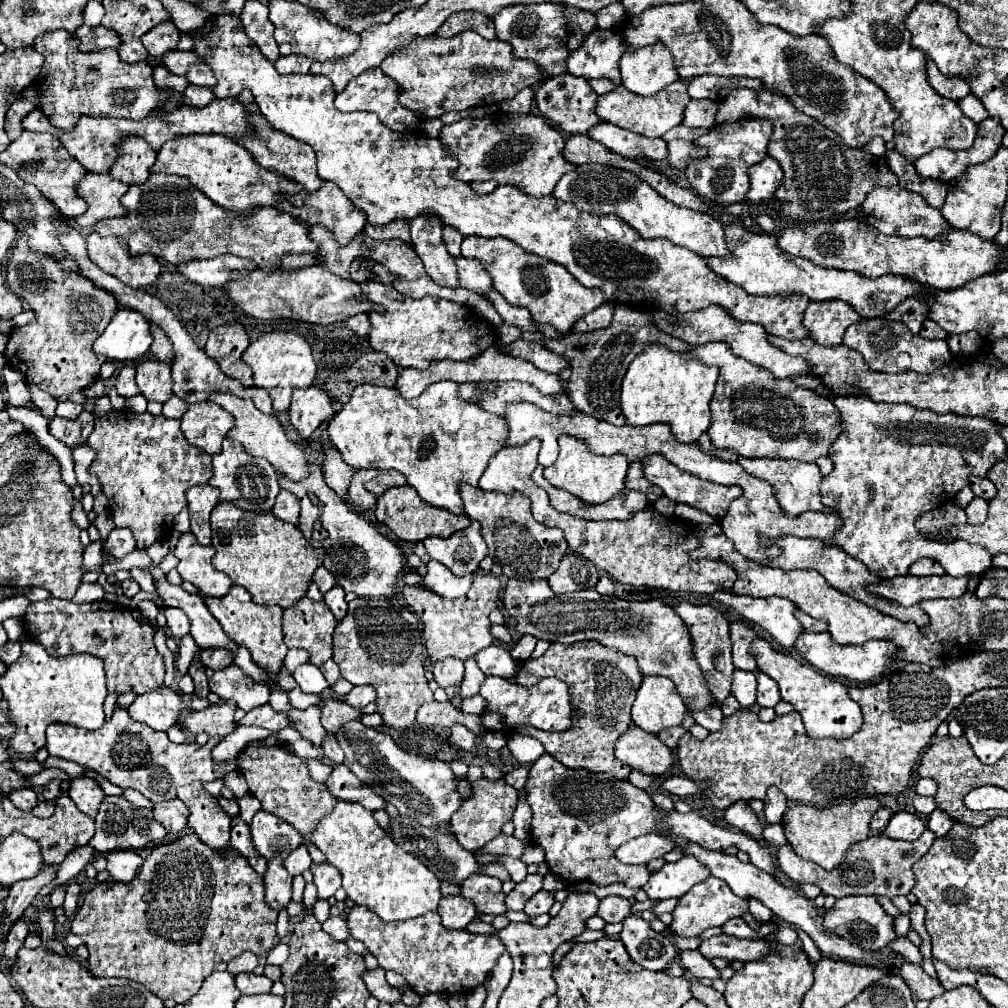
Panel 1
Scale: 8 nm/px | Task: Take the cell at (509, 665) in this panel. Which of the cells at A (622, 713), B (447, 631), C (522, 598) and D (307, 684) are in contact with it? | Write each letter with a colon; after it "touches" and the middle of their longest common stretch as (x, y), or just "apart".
A: touches (517, 673)
B: touches (484, 649)
C: apart
D: apart

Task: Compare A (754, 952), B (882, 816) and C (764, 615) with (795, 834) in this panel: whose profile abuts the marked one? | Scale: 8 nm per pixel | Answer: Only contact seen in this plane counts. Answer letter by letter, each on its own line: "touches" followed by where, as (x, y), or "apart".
A: apart
B: touches (871, 819)
C: apart

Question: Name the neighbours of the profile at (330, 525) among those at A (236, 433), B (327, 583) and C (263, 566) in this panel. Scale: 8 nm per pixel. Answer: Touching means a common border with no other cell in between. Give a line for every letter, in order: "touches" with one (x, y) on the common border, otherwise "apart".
A: touches (301, 479)
B: touches (329, 572)
C: touches (302, 532)

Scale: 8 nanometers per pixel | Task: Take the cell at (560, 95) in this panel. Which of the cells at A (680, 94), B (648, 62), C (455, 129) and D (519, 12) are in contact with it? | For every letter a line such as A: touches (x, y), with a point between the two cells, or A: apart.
A: touches (595, 109)
B: apart
C: touches (552, 124)
D: touches (554, 76)

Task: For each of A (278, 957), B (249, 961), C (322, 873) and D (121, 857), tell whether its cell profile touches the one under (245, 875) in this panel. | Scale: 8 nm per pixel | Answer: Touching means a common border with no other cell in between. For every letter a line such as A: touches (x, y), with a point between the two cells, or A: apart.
A: touches (272, 947)
B: touches (242, 953)
C: apart
D: touches (131, 879)

